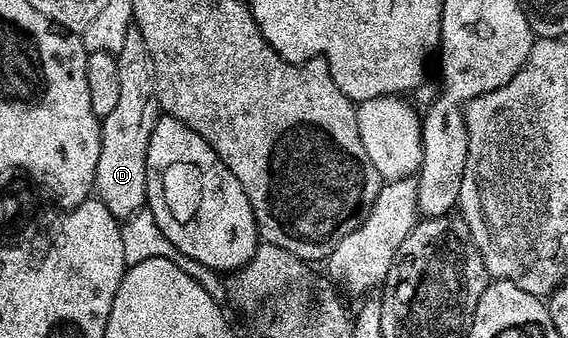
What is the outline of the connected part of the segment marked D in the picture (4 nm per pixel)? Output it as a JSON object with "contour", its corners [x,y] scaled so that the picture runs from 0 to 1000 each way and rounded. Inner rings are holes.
{"contour":[[[238,83],[225,89],[222,121],[202,166],[215,263],[208,281],[208,311],[176,364],[176,459],[165,574],[180,604],[187,604],[187,615],[194,615],[206,651],[220,651],[255,618],[261,583],[257,462],[271,367],[285,328],[275,290],[271,178],[257,142],[257,118],[250,118],[250,95]]]}

